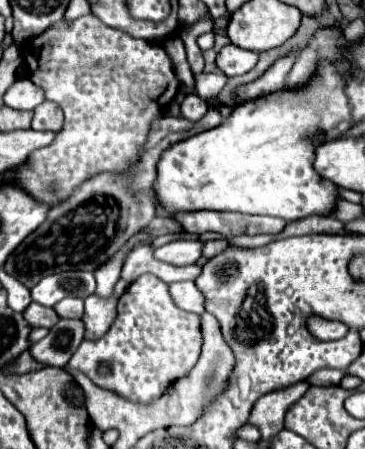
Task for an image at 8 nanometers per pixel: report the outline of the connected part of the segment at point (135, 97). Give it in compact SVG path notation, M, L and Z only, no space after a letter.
M83 16L71 24L59 22L55 28L43 32L29 44L21 48L25 54L25 66L33 84L45 90L45 98L57 102L65 112L65 126L47 148L35 150L27 164L17 168L17 184L31 192L37 200L43 200L51 206L59 204L71 196L75 186L99 172L127 172L129 164L137 160L137 150L145 142L149 124L153 118L159 118L163 108L171 102L177 92L179 80L175 76L173 64L159 44L147 40L137 40L121 30L105 26L97 16Z

